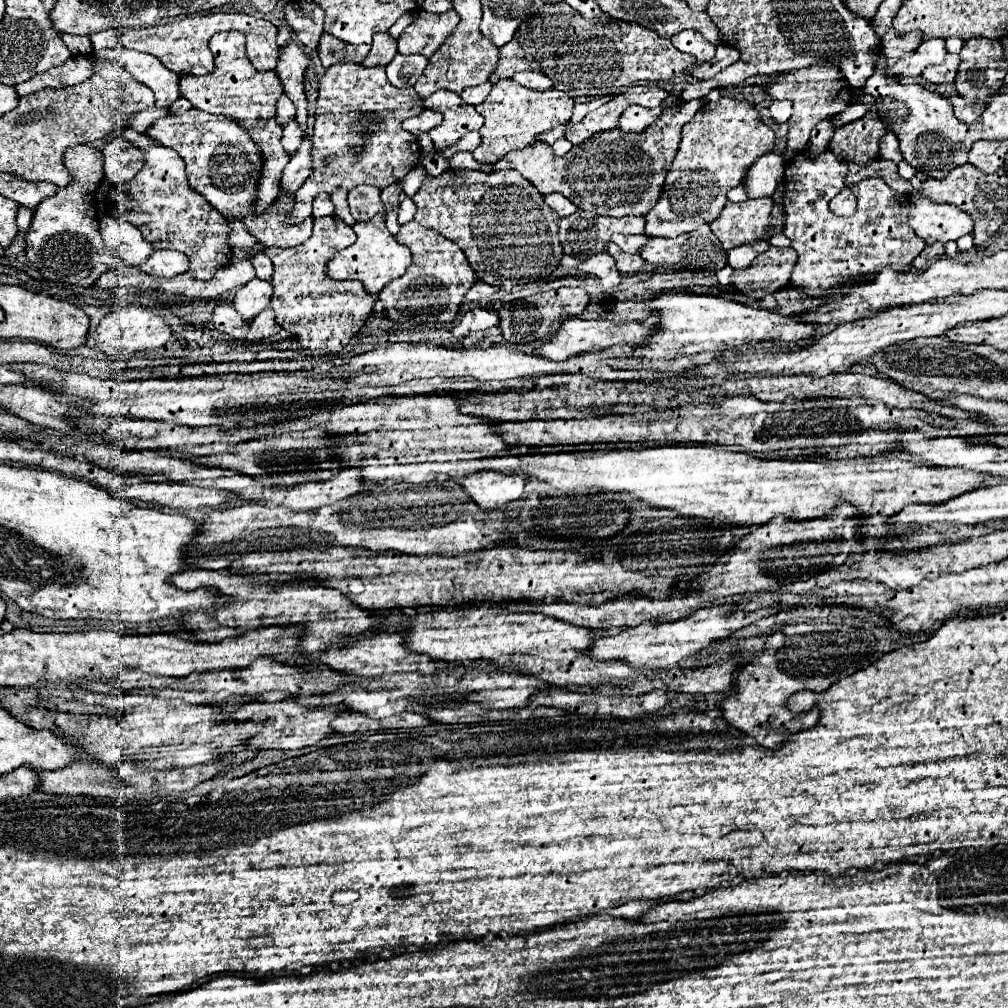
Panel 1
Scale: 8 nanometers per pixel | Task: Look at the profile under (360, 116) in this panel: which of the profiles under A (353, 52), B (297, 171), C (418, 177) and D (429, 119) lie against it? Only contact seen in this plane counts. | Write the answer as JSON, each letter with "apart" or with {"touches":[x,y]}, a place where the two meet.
{"A":{"touches":[343,62]},"B":{"touches":[310,165]},"C":{"touches":[408,172]},"D":{"touches":[406,119]}}

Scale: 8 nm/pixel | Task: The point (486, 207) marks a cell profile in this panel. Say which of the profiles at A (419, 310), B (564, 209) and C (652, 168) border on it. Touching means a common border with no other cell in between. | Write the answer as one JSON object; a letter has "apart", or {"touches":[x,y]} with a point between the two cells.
{"A":{"touches":[451,241]},"B":{"touches":[550,207]},"C":{"touches":[523,177]}}

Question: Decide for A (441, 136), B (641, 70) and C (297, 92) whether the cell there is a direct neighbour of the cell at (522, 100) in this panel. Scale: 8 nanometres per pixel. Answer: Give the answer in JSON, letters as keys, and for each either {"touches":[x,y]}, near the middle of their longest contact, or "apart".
{"A":{"touches":[481,115]},"B":{"touches":[566,92]},"C":"apart"}

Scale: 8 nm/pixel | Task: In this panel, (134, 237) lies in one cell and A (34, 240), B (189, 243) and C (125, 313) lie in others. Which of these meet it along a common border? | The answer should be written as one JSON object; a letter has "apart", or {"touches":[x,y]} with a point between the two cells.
{"A":{"touches":[105,243]},"B":{"touches":[134,226]},"C":"apart"}

